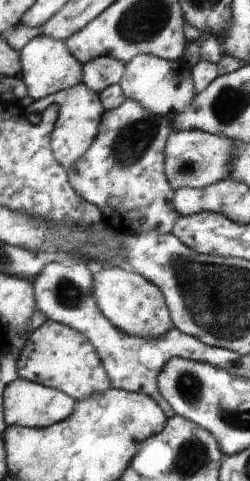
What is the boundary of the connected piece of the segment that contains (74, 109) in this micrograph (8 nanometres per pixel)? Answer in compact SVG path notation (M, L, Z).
M83 81L74 85L73 88L65 89L39 100L34 100L32 105L24 107L30 122L38 125L46 108L50 105L58 107L58 119L52 130L52 150L53 156L68 171L78 163L78 160L89 151L94 140L97 139L101 127L101 119L105 113L105 108L101 102L101 96L91 90Z

